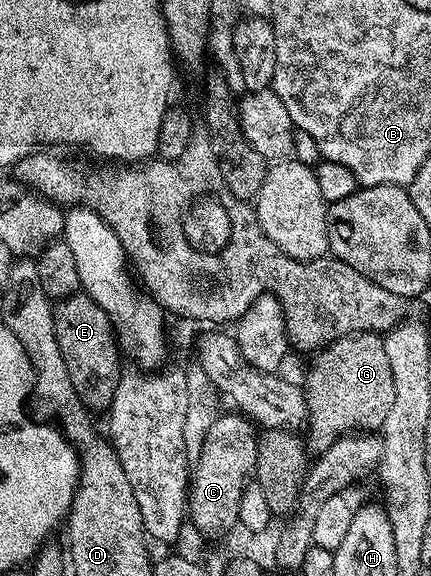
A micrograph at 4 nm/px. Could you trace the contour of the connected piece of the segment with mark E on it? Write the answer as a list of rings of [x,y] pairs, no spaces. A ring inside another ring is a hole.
[[[78,293],[68,295],[53,308],[55,321],[55,341],[59,341],[59,349],[63,353],[63,361],[67,361],[67,373],[71,373],[71,385],[79,397],[79,401],[90,412],[104,412],[115,397],[115,389],[119,385],[123,368],[117,360],[119,339],[109,314],[91,298],[90,295]]]

